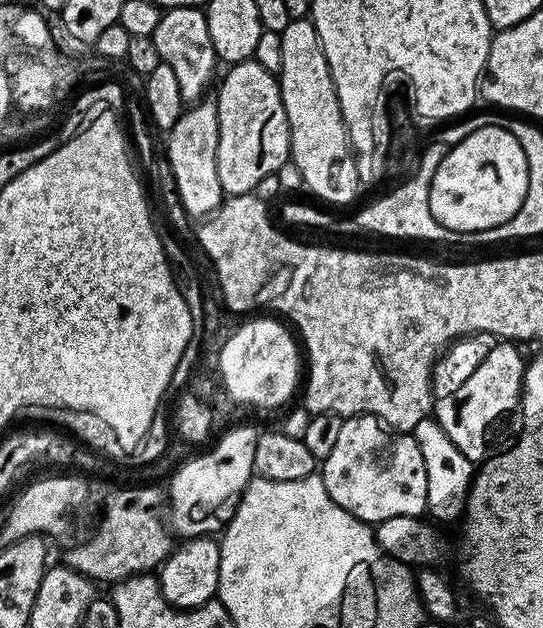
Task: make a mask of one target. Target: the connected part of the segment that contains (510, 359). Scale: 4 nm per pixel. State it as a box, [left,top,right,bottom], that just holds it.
[434,342,525,466]

